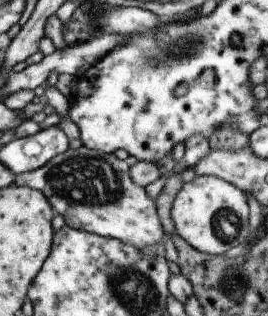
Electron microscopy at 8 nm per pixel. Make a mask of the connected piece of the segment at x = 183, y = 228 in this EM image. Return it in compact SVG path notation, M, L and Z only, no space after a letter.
M195 176L184 183L172 201L170 216L175 233L198 252L223 256L247 237L247 201L244 193L215 176Z

